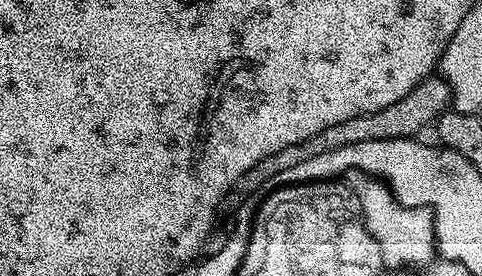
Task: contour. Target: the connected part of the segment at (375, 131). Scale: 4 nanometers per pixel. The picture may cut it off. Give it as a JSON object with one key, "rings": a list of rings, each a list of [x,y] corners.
{"rings":[[[432,75],[417,87],[413,87],[413,91],[409,91],[409,95],[397,99],[397,103],[389,103],[389,107],[381,107],[381,111],[345,119],[345,123],[325,127],[325,131],[313,135],[313,139],[305,139],[305,143],[293,143],[293,147],[284,147],[283,150],[261,159],[261,163],[257,163],[249,171],[245,171],[245,175],[241,175],[241,179],[237,179],[237,183],[233,183],[233,187],[225,198],[226,204],[235,205],[234,207],[246,206],[252,195],[261,191],[261,187],[265,187],[265,183],[269,183],[273,173],[289,171],[289,167],[297,167],[297,163],[305,163],[305,159],[313,159],[317,155],[325,155],[329,151],[337,151],[341,147],[349,147],[353,143],[373,143],[377,139],[418,138],[422,134],[419,132],[426,125],[427,128],[434,126],[439,116],[448,112],[450,105],[450,87],[442,76]]]}

